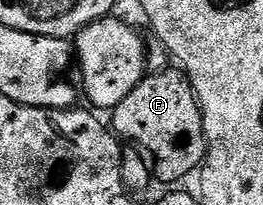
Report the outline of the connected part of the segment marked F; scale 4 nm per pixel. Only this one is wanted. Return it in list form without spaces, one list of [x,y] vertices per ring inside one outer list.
[[[167,70],[143,76],[136,90],[113,108],[112,116],[113,131],[123,141],[133,141],[145,153],[157,179],[159,176],[164,183],[170,184],[201,169],[202,161],[206,159],[202,111],[198,108],[198,97],[194,95],[190,79],[181,71]]]

